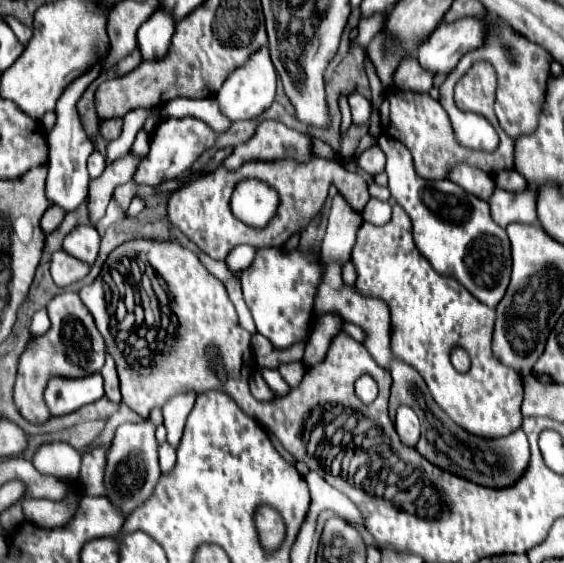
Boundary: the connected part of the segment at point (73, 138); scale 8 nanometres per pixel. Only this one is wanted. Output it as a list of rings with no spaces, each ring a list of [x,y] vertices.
[[[100,63],[94,65],[88,73],[84,73],[82,77],[78,77],[66,91],[64,95],[58,99],[56,103],[56,127],[48,133],[48,143],[50,143],[50,167],[48,167],[48,179],[46,179],[46,197],[52,205],[62,207],[66,213],[76,211],[80,207],[80,203],[88,197],[88,183],[90,183],[90,175],[86,169],[86,161],[90,157],[90,153],[94,151],[92,141],[88,139],[88,135],[82,129],[80,117],[76,113],[76,101],[80,99],[80,95],[84,93],[84,89],[98,77],[100,73]]]

